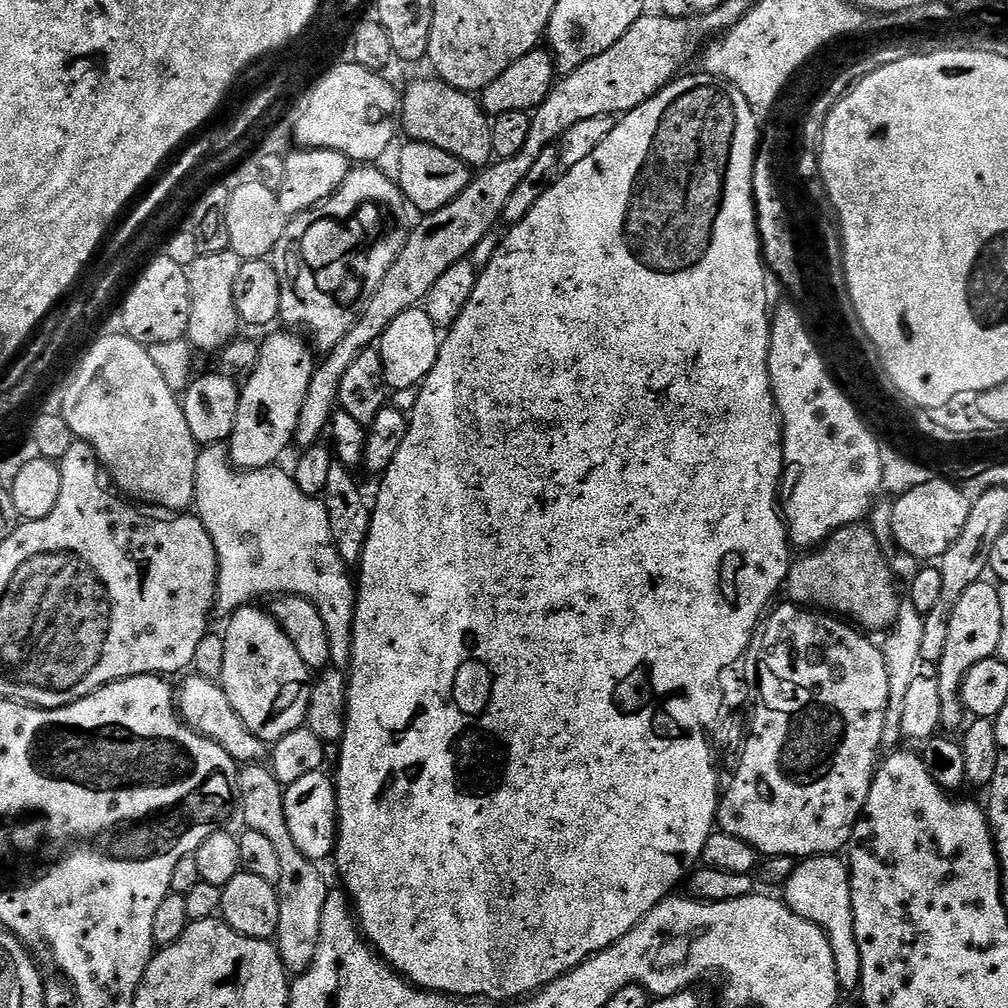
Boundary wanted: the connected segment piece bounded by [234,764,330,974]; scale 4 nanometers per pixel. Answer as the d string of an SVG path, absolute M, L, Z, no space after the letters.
M245 764L234 777L234 796L238 801L239 815L241 812L248 823L245 824L247 831L265 836L278 853L280 879L274 885L278 898L278 930L274 943L284 967L289 973L296 974L314 962L322 930L322 906L326 906L330 885L316 869L319 867L308 860L306 854L294 846L294 838L290 838L290 826L286 826L284 790L285 785L279 784L271 767L264 764Z

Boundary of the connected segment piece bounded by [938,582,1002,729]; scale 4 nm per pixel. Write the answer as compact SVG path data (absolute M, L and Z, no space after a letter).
M981 582L970 586L970 590L962 594L958 606L954 606L954 614L950 618L950 634L946 638L946 650L942 654L938 678L938 690L942 690L942 725L945 729L959 729L965 723L966 713L964 703L960 700L960 684L968 671L978 666L978 662L996 656L998 642L1001 641L1002 607L999 587L995 583L988 583Z

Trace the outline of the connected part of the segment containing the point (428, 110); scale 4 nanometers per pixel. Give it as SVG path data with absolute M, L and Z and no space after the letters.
M439 78L432 80L416 80L402 92L402 128L408 131L407 139L418 144L438 146L438 150L446 150L446 154L454 154L463 164L473 170L483 169L493 163L492 155L492 120L484 111L481 101L475 95L462 91L444 83Z

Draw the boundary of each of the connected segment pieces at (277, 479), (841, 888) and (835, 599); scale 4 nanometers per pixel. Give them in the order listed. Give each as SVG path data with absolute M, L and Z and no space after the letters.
M223 443L210 444L201 447L196 454L196 477L194 478L194 490L196 498L194 501L195 515L200 517L202 526L210 534L214 542L216 551L216 561L218 562L218 574L216 575L216 603L214 612L217 617L227 618L236 611L237 608L243 608L249 603L251 596L268 596L275 598L281 594L291 594L293 596L305 596L311 604L322 614L322 623L326 625L326 634L330 638L330 658L332 659L331 667L341 670L347 669L352 663L352 627L354 626L354 614L356 613L356 590L354 580L348 577L350 572L349 565L342 562L338 550L334 546L334 534L330 534L330 514L326 514L326 506L323 499L307 496L298 490L295 475L291 471L283 472L280 466L271 468L250 468L241 470L230 463L228 449Z
M839 855L810 856L801 859L794 874L782 885L782 899L803 920L816 924L828 936L834 950L834 966L838 982L845 993L855 993L860 987L860 951L854 934L852 909L852 878L847 863Z
M866 524L842 527L820 547L801 556L793 561L785 580L784 590L791 603L846 619L869 633L891 629L902 597L882 546Z

